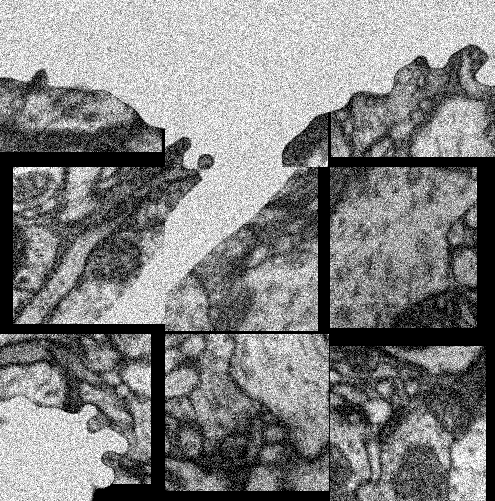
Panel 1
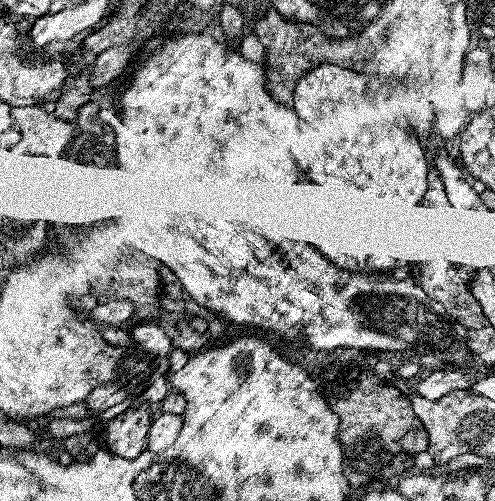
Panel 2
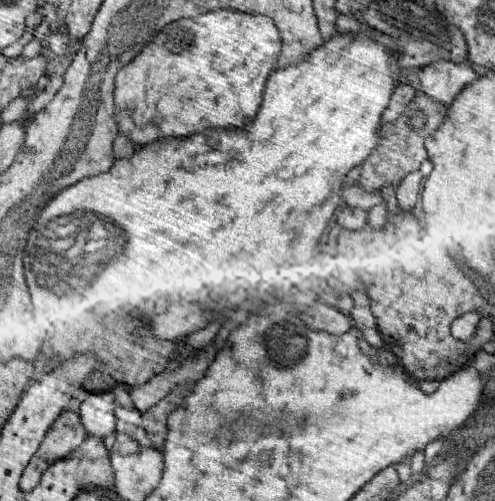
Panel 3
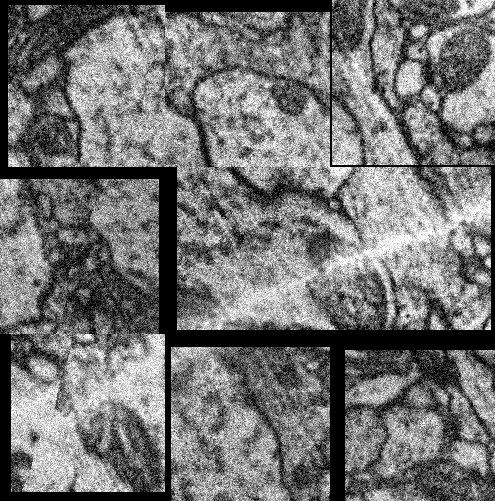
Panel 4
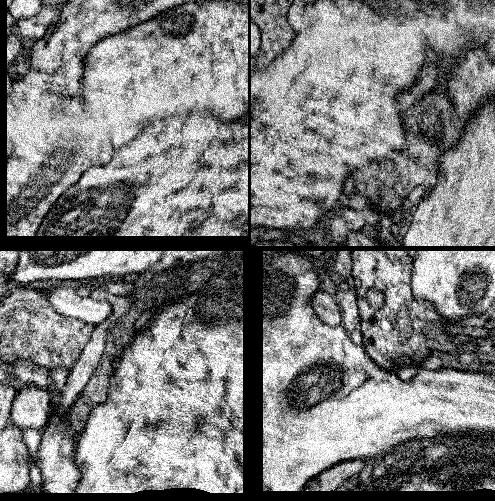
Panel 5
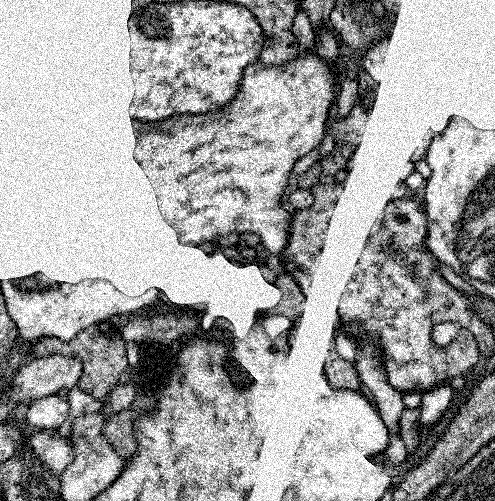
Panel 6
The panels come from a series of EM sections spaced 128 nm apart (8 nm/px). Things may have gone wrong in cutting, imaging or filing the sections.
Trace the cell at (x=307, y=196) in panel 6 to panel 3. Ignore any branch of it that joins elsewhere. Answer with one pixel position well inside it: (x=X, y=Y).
(x=350, y=218)

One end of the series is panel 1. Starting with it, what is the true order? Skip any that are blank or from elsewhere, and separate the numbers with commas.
1, 2, 4, 5, 3, 6

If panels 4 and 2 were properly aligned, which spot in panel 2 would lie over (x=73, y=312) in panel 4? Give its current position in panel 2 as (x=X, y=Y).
(x=149, y=346)

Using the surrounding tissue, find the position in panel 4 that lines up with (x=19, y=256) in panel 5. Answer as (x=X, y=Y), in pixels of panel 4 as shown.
(x=421, y=355)

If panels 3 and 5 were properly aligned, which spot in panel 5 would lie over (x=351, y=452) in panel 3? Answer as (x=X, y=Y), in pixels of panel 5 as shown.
(x=309, y=440)

